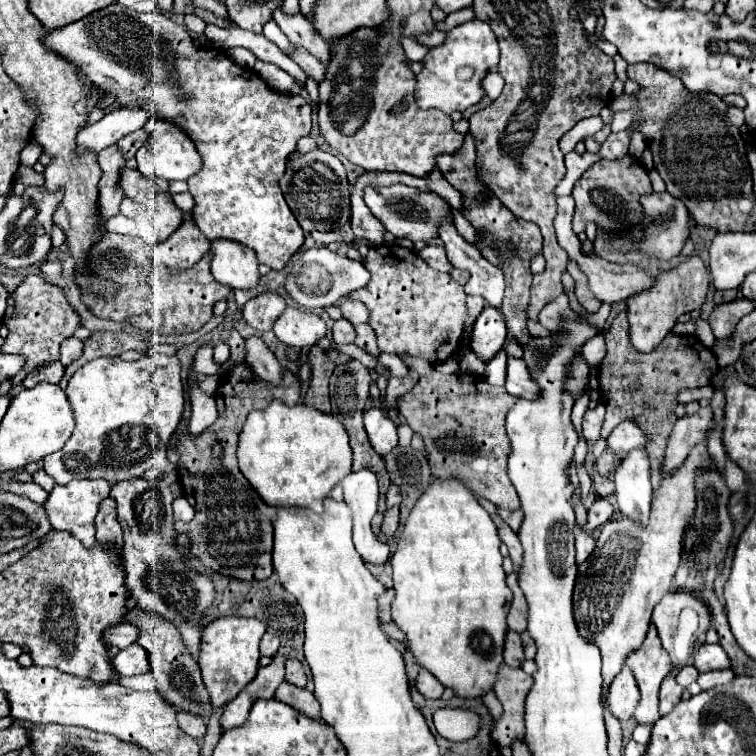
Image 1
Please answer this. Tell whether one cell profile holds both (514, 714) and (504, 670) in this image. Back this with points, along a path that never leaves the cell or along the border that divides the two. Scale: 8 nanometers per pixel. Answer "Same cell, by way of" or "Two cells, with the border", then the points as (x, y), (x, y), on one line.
Same cell, by way of (511, 691)

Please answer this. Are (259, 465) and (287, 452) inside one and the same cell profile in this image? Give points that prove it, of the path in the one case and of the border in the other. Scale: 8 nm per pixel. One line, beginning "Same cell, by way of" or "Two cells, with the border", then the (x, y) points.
Same cell, by way of (273, 461)

